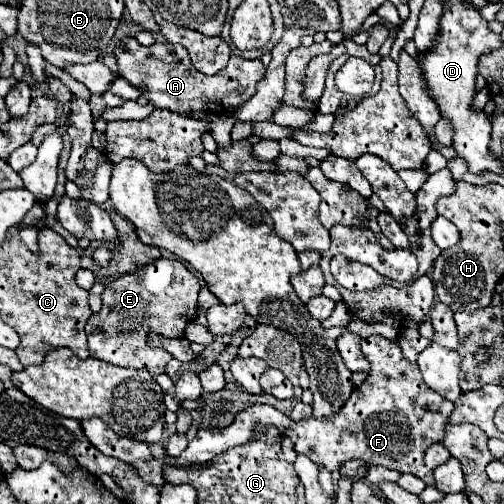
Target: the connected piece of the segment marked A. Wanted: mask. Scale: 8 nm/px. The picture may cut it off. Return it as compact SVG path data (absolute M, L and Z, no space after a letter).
M126 37L114 53L118 61L118 75L140 89L154 107L162 107L174 113L204 111L234 115L234 111L256 93L258 81L262 81L262 75L266 75L260 59L246 61L238 55L230 55L228 67L218 75L202 75L192 67L188 51L174 43L154 43L150 47L142 47L136 39Z

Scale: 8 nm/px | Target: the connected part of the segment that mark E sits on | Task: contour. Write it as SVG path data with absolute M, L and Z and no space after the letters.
M158 259L142 269L142 275L126 273L106 285L102 293L102 309L86 321L90 357L120 367L144 369L152 377L164 373L172 359L166 349L148 343L148 335L182 337L184 327L196 317L196 299L200 283L194 273L178 259Z

